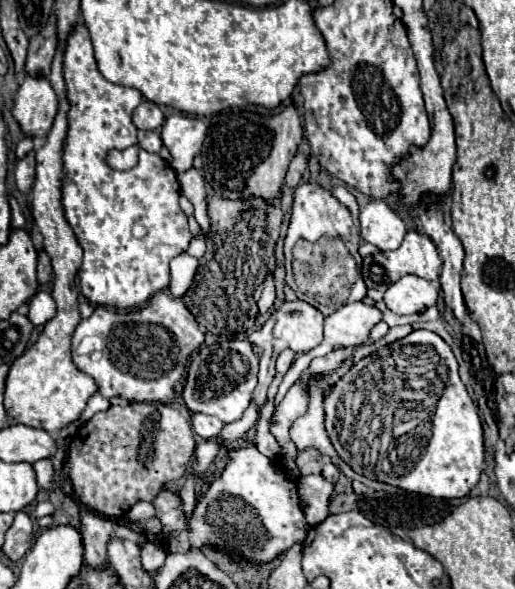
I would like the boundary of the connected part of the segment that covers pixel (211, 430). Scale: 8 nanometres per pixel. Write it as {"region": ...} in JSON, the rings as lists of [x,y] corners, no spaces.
{"region":[[[194,413],[192,415],[192,423],[194,423],[194,431],[202,437],[202,439],[212,439],[220,433],[220,429],[224,427],[224,423],[216,417],[204,415],[204,413]]]}

